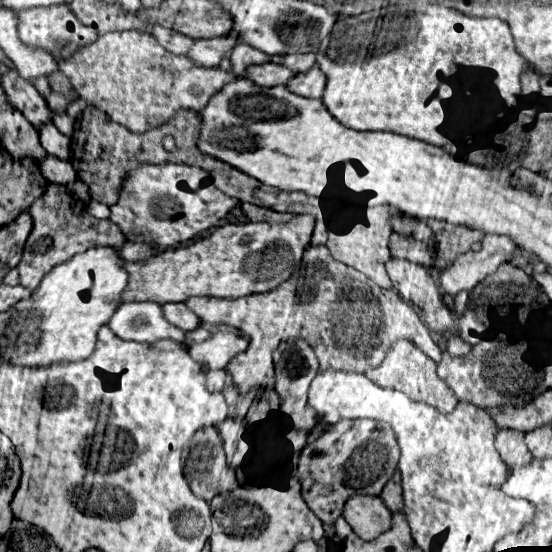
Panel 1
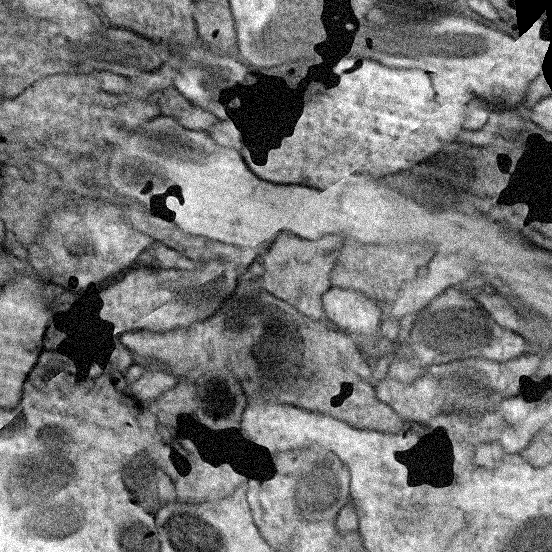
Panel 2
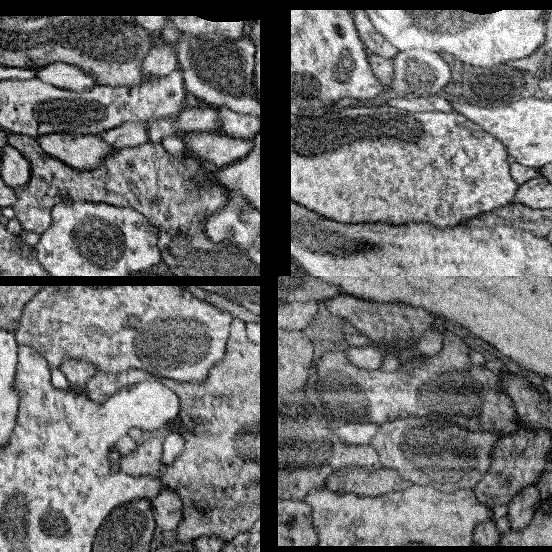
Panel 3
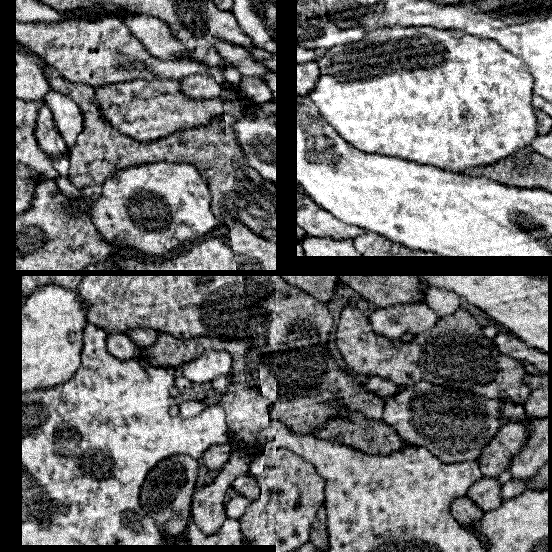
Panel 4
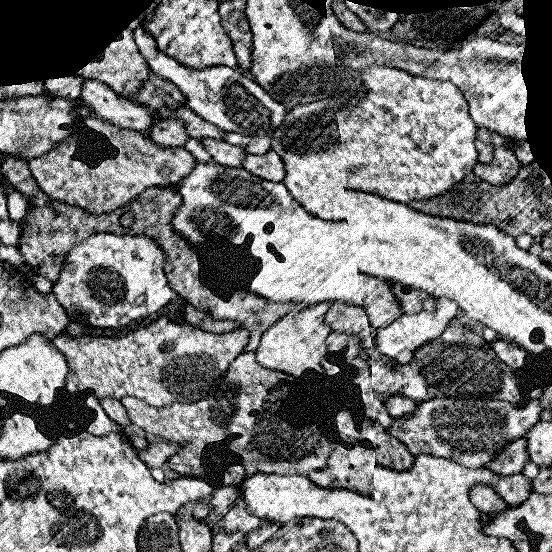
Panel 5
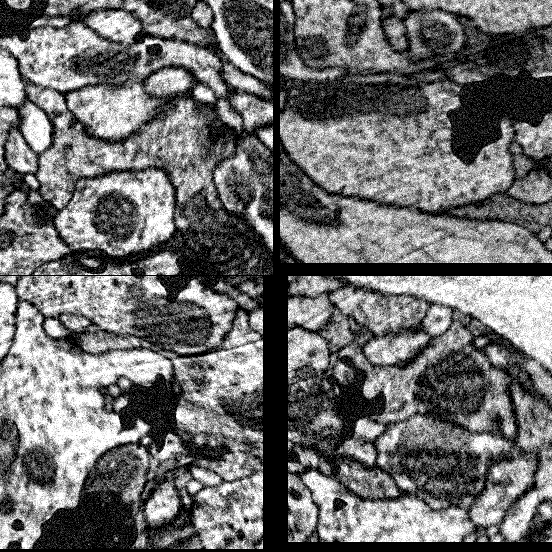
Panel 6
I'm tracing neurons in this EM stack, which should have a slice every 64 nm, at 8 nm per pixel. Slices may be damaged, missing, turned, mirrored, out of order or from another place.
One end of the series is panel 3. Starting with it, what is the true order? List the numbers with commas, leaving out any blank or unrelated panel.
3, 6, 4, 5, 1, 2

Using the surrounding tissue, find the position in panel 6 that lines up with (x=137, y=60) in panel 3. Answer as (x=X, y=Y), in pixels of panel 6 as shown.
(x=180, y=11)

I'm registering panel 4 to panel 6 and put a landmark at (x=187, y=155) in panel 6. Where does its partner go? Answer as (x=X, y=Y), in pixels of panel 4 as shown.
(x=219, y=154)

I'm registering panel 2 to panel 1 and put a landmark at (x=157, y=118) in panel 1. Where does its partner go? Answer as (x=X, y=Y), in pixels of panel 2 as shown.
(x=80, y=155)

